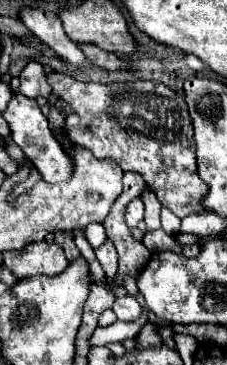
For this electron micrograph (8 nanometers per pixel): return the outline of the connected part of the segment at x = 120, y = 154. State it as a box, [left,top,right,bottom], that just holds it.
[48,73,208,219]

